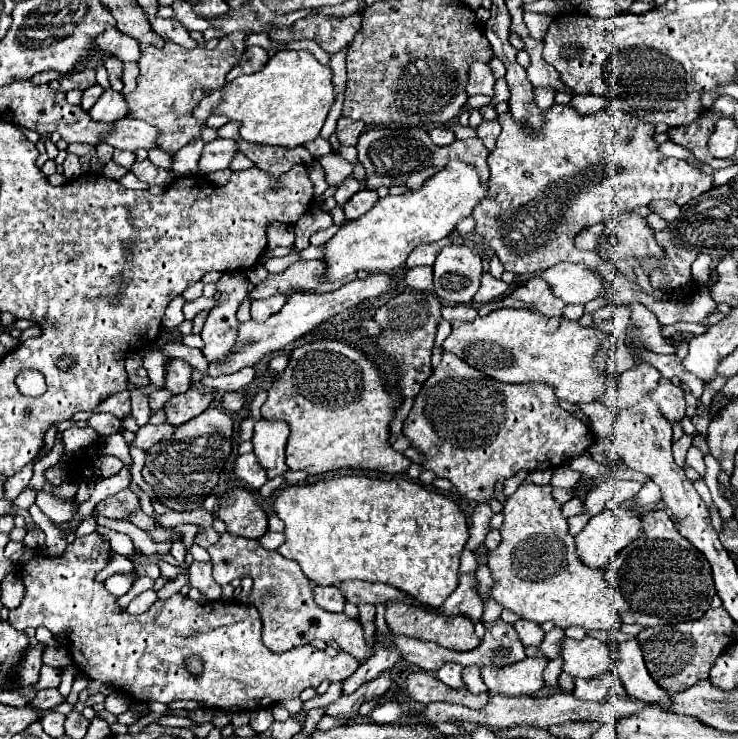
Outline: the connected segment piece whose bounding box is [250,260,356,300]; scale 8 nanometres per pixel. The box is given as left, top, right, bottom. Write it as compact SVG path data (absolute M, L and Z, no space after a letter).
M298 260L294 262L292 266L288 266L284 272L280 274L270 274L270 278L256 286L252 292L250 292L250 298L270 298L270 296L276 296L276 294L284 294L284 296L290 296L294 294L296 290L298 292L332 292L336 288L340 288L342 284L350 282L356 278L356 274L348 274L344 280L340 282L320 282L322 280L322 274L326 272L326 262L322 260Z

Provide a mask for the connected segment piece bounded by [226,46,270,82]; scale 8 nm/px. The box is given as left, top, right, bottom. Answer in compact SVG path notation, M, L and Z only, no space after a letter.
M248 46L246 52L244 52L244 56L240 58L240 62L228 72L226 82L232 82L234 78L238 78L238 76L242 76L242 74L258 72L268 58L270 58L270 56L268 56L268 52L266 52L264 48L260 48L260 46Z

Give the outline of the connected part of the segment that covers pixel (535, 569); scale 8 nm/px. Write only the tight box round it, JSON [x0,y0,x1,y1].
[488,484,622,630]

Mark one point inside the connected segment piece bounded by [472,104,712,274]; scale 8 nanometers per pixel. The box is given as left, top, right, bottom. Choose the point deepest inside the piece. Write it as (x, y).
(579, 170)

